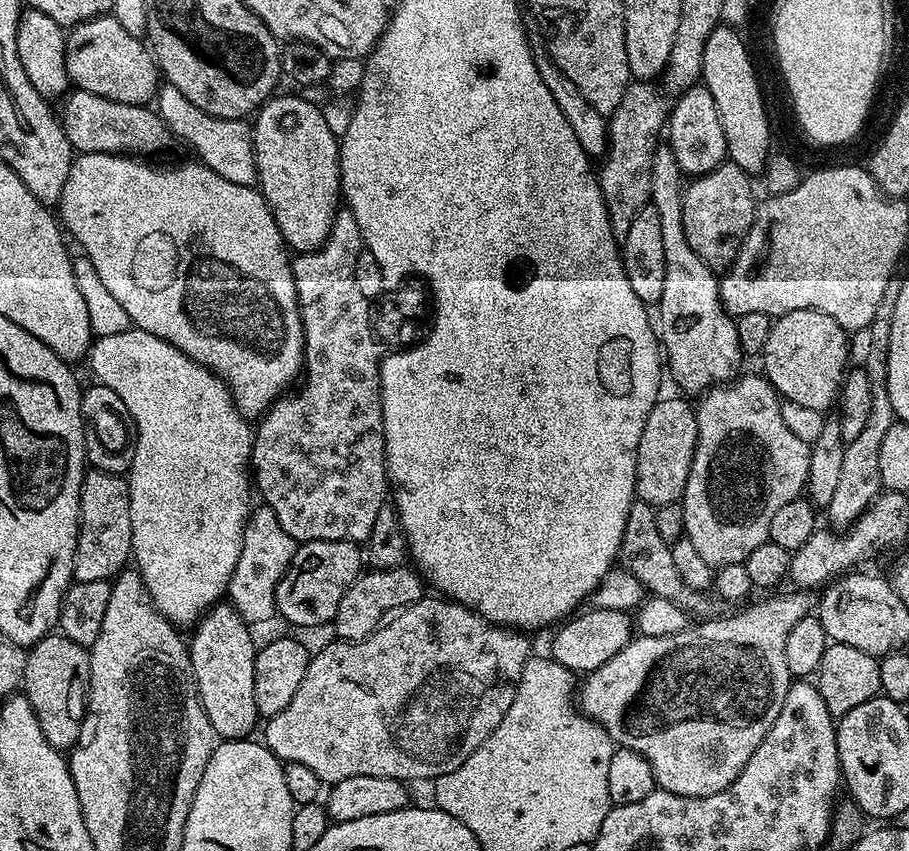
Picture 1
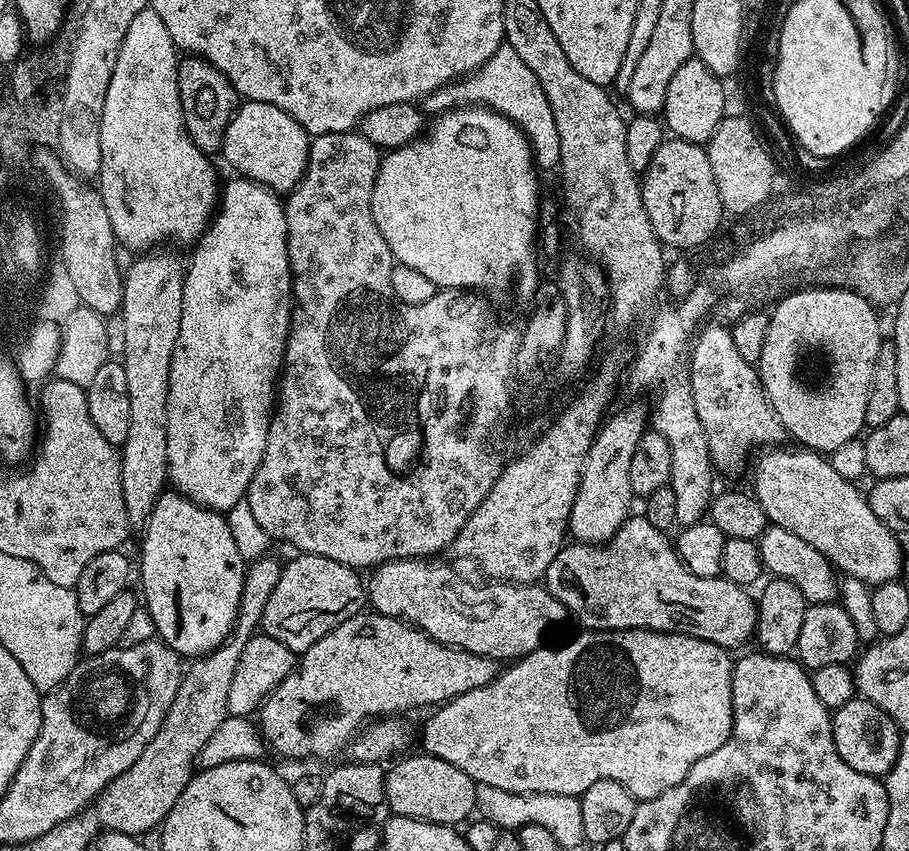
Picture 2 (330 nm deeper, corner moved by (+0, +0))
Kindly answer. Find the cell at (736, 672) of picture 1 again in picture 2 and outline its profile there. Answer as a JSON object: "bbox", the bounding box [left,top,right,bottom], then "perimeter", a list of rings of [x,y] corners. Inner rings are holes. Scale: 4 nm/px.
{"bbox":[424,630,734,802],"perimeter":[[[584,630],[573,640],[560,644],[557,648],[545,646],[534,650],[529,656],[521,656],[519,660],[509,663],[501,671],[494,682],[486,686],[478,686],[478,690],[466,690],[466,694],[458,694],[452,700],[439,705],[431,713],[432,717],[424,724],[424,748],[427,755],[442,758],[450,762],[450,766],[458,766],[462,774],[470,774],[477,785],[494,786],[498,790],[517,792],[525,796],[531,792],[542,794],[562,794],[563,796],[583,796],[594,782],[613,780],[626,786],[628,793],[637,802],[657,798],[666,790],[678,786],[686,774],[690,774],[690,766],[698,762],[698,758],[706,758],[706,754],[714,754],[718,746],[726,742],[732,732],[732,666],[734,663],[729,649],[718,646],[714,642],[706,642],[702,638],[683,636],[680,632],[651,632],[650,630],[626,630],[625,632],[594,632]]]}

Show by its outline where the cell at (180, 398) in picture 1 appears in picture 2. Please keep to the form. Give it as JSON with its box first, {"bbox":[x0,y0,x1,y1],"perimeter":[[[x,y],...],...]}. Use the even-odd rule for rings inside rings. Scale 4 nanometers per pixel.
{"bbox":[166,178,292,514],"perimeter":[[[232,178],[228,185],[223,185],[222,191],[218,196],[218,207],[213,215],[212,222],[208,229],[204,231],[203,236],[200,237],[198,243],[195,245],[196,257],[193,258],[192,264],[187,265],[184,274],[184,289],[182,290],[182,322],[178,330],[178,342],[174,346],[174,354],[170,362],[170,382],[168,383],[168,405],[166,406],[166,458],[168,459],[168,479],[171,487],[179,492],[181,496],[187,500],[193,500],[195,504],[200,504],[203,508],[208,508],[211,512],[219,512],[227,514],[235,504],[241,503],[248,495],[248,487],[254,478],[254,474],[258,470],[258,466],[262,462],[262,454],[266,454],[266,438],[270,430],[270,422],[272,421],[272,414],[274,405],[278,399],[278,381],[284,366],[284,347],[288,341],[288,327],[292,321],[292,271],[290,270],[290,262],[288,261],[288,235],[286,234],[286,214],[284,213],[285,201],[281,199],[277,193],[272,189],[262,186],[253,180],[246,180],[243,178]]]}

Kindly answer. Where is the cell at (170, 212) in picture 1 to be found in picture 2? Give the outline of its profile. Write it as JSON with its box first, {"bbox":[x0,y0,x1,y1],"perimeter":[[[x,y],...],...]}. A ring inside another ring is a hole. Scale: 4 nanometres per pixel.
{"bbox":[98,6,218,253],"perimeter":[[[150,6],[130,22],[110,90],[106,90],[106,106],[102,106],[102,166],[98,177],[98,191],[110,214],[117,245],[133,248],[133,253],[164,246],[167,240],[195,245],[212,222],[218,207],[218,184],[213,157],[198,150],[186,130],[182,102],[178,94],[178,49],[170,38],[162,18]]]}

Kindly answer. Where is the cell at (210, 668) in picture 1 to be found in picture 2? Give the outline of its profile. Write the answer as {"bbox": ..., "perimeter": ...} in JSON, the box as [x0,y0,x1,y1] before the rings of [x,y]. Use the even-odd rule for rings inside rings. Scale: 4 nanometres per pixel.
{"bbox":[138,490,246,658],"perimeter":[[[165,490],[160,493],[156,509],[153,510],[150,518],[143,525],[144,541],[140,544],[140,568],[138,564],[138,576],[140,572],[140,584],[144,587],[142,592],[142,604],[148,607],[148,616],[152,619],[152,624],[156,627],[155,635],[169,648],[174,649],[181,658],[195,658],[204,656],[207,652],[212,652],[220,644],[224,643],[232,635],[232,627],[236,621],[236,615],[240,609],[240,599],[242,598],[242,586],[244,585],[244,574],[246,562],[242,554],[238,554],[238,546],[234,543],[234,534],[230,534],[230,526],[227,519],[219,512],[211,512],[208,508],[195,504],[193,500],[187,500],[175,490]]]}

